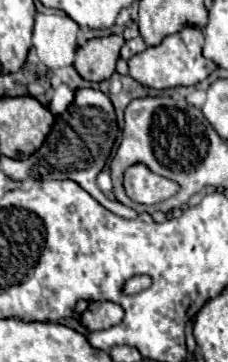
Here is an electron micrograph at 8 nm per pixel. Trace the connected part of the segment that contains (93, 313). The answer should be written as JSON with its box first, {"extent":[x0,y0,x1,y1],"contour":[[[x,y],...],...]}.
{"extent":[80,301,124,331],"contour":[[[104,301],[104,303],[90,303],[88,309],[80,315],[82,325],[88,331],[100,331],[100,329],[110,329],[112,325],[120,323],[124,317],[124,311],[118,303],[112,301]]]}

